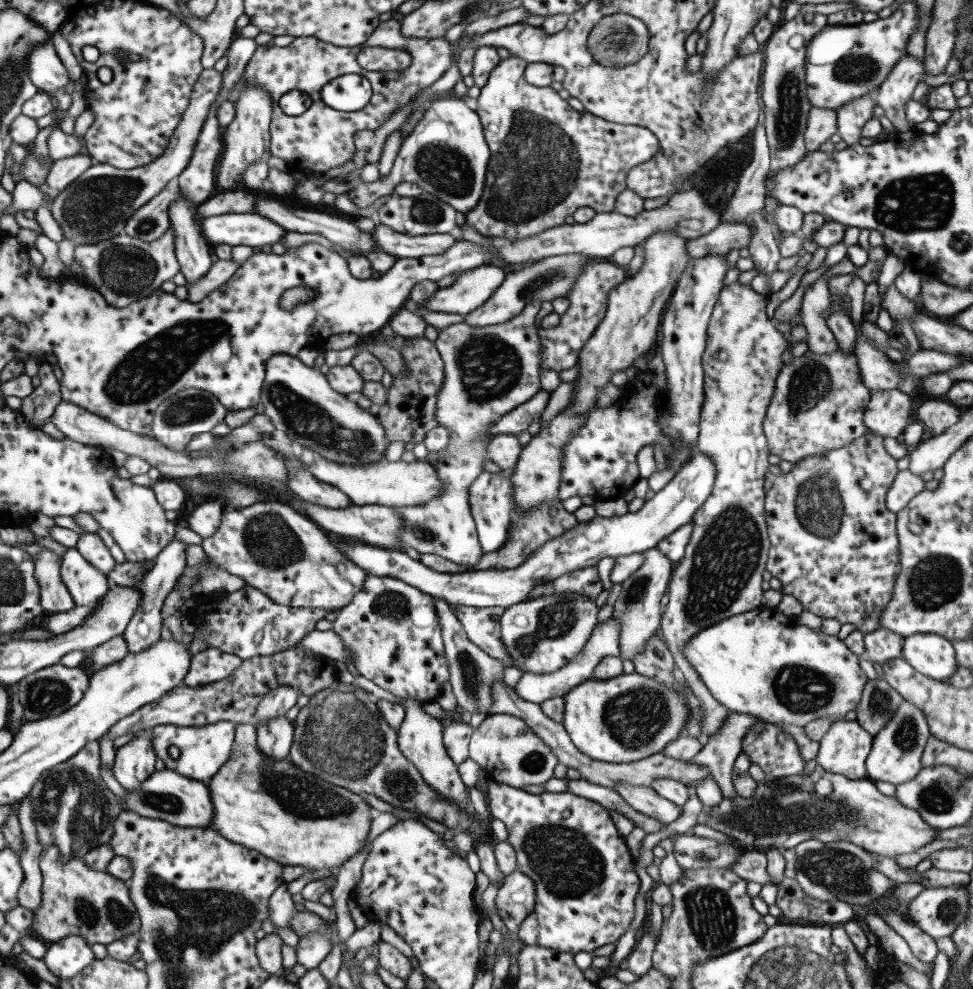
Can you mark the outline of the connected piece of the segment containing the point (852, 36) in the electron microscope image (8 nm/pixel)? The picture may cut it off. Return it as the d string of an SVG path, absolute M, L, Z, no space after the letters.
M915 1L902 3L889 17L880 17L873 22L826 25L811 38L805 54L810 104L836 111L848 101L876 91L899 58L906 55L909 38L918 25L919 10Z

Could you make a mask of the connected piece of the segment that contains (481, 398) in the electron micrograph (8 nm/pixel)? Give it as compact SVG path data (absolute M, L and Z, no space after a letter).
M540 302L530 303L518 315L502 324L490 326L470 326L465 322L455 323L440 331L434 341L445 364L445 379L439 390L434 418L438 426L444 426L451 431L450 440L441 462L434 470L443 482L443 493L422 506L394 506L405 518L400 539L400 550L410 546L420 554L435 554L451 560L460 566L476 566L483 555L477 526L473 519L469 503L469 486L482 474L482 461L487 458L487 444L492 436L489 430L500 418L517 406L529 401L541 388L541 350L539 329L534 321L540 310Z

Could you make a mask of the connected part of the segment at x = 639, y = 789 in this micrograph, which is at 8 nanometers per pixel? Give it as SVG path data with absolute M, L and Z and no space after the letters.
M619 784L614 790L635 810L665 825L680 818L682 807L660 796L651 786Z

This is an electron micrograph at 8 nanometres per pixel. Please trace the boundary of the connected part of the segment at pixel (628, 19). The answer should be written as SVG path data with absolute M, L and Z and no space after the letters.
M614 13L601 18L590 31L587 49L593 59L602 66L620 68L638 62L647 54L649 43L648 27L639 18L624 13Z

